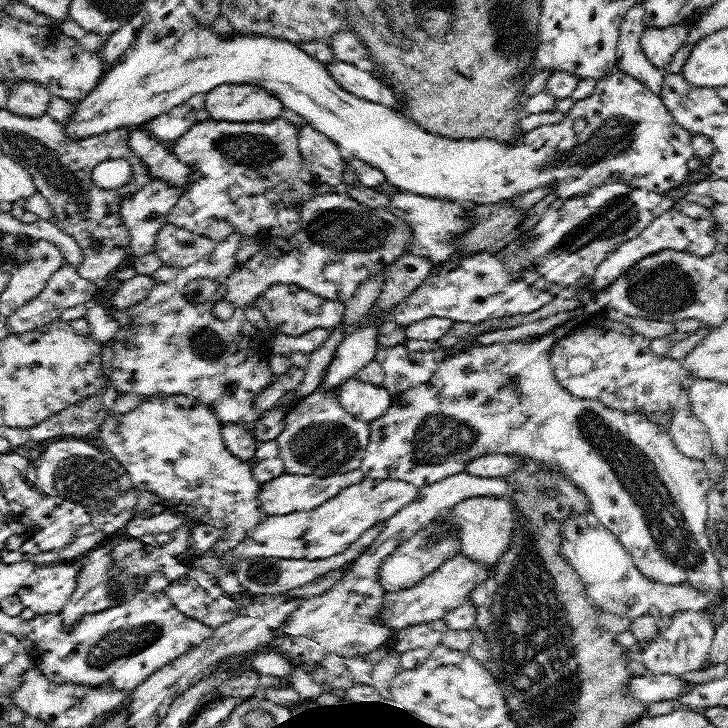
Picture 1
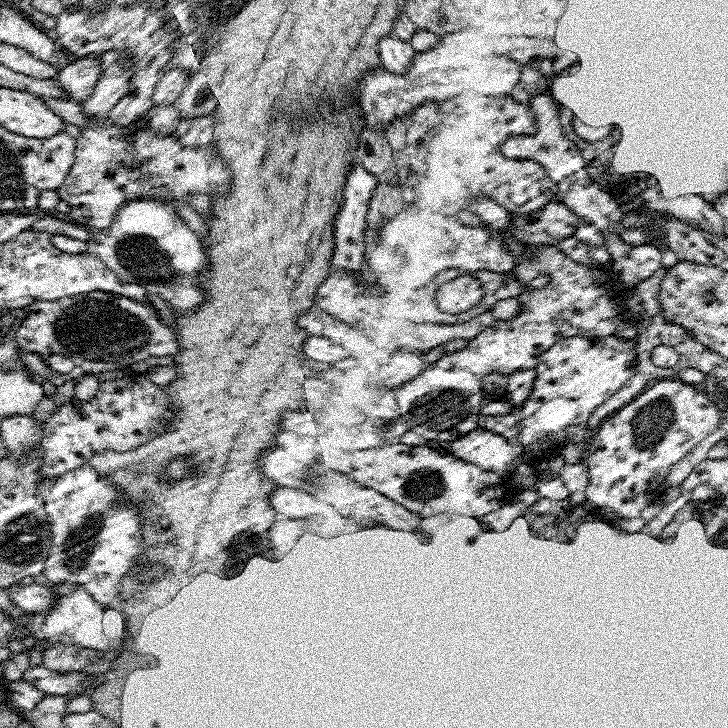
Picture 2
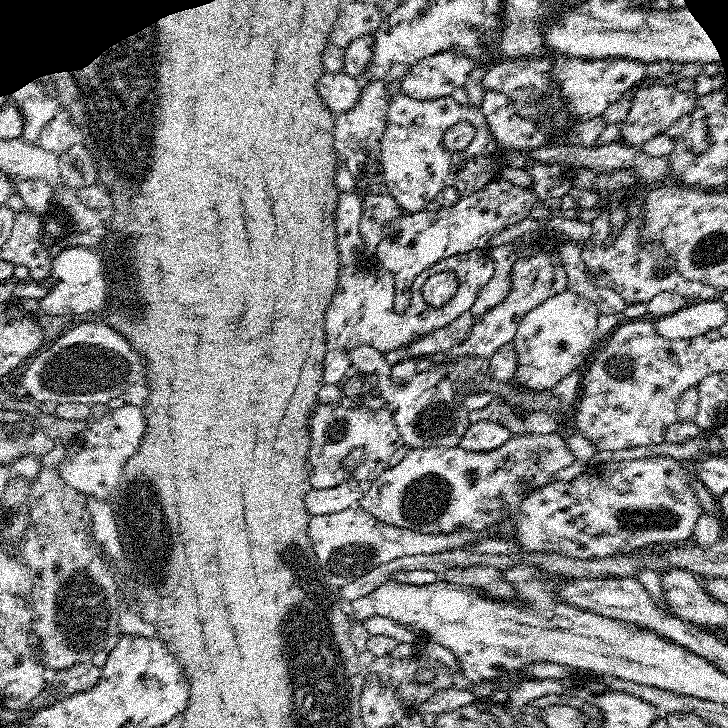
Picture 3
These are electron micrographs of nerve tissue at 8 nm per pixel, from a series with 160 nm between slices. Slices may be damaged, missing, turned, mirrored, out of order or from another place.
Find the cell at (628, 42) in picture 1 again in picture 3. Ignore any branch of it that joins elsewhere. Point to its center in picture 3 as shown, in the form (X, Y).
(37, 100)

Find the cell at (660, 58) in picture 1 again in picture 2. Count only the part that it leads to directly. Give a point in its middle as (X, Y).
(79, 77)

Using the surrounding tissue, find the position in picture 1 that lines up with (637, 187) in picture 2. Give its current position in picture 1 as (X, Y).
(88, 250)

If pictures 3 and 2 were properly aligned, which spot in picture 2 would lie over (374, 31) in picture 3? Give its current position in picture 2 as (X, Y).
(458, 38)

